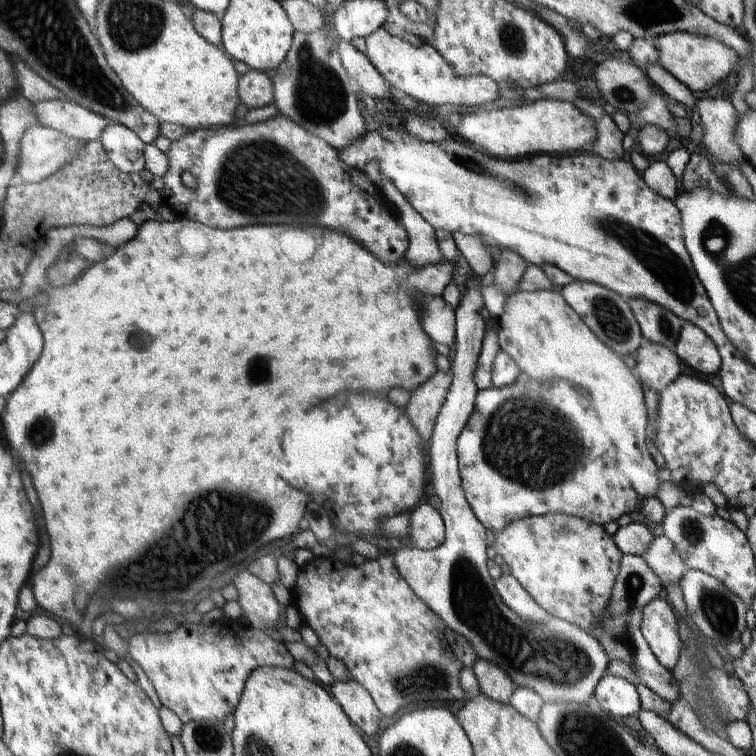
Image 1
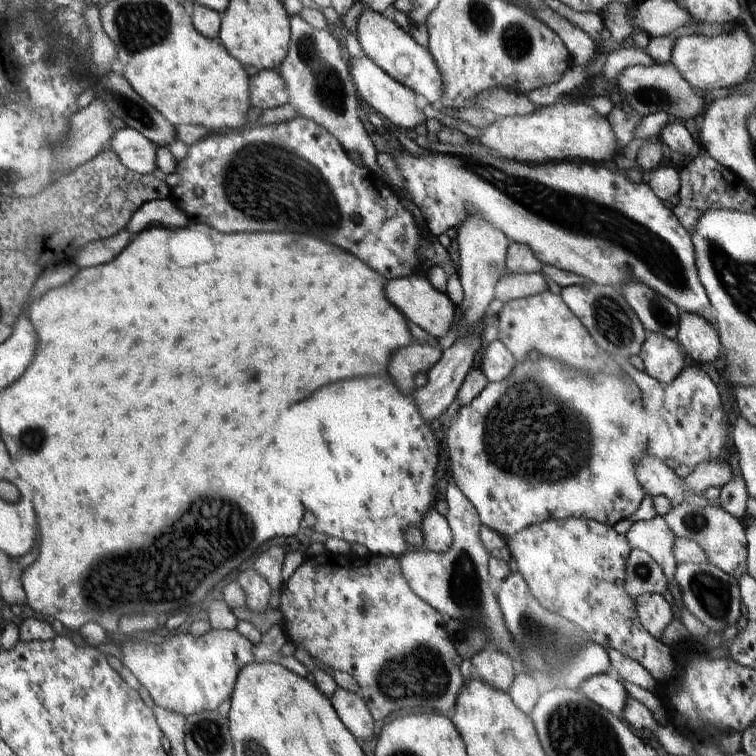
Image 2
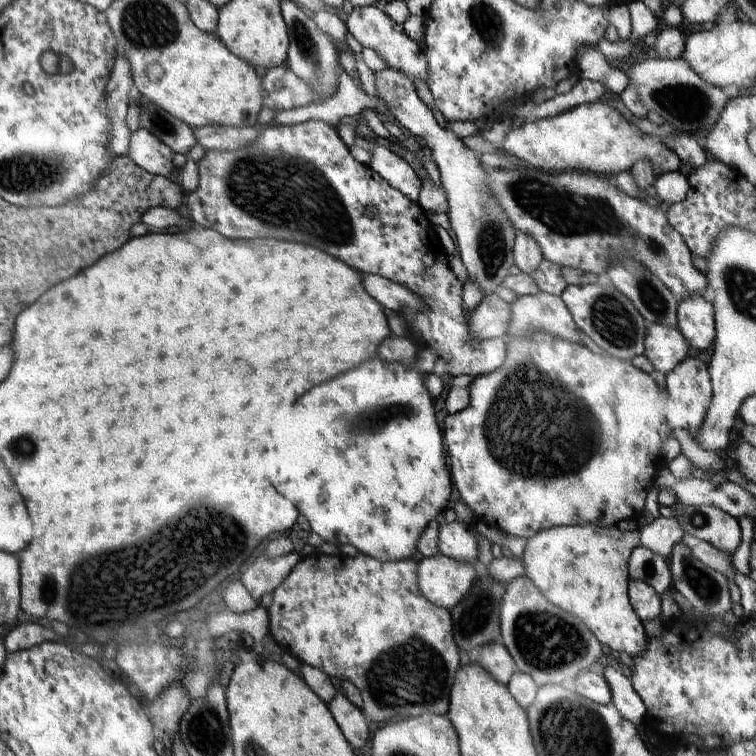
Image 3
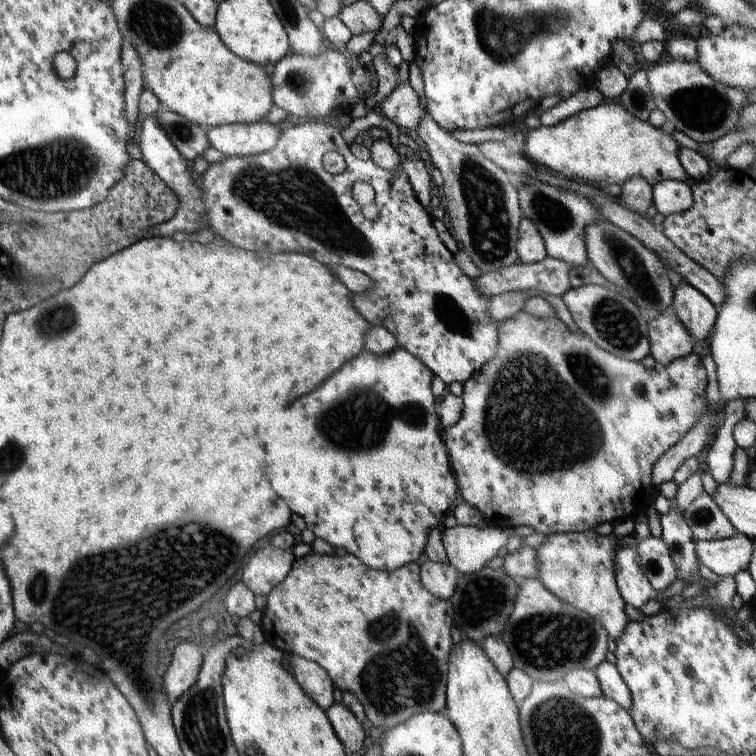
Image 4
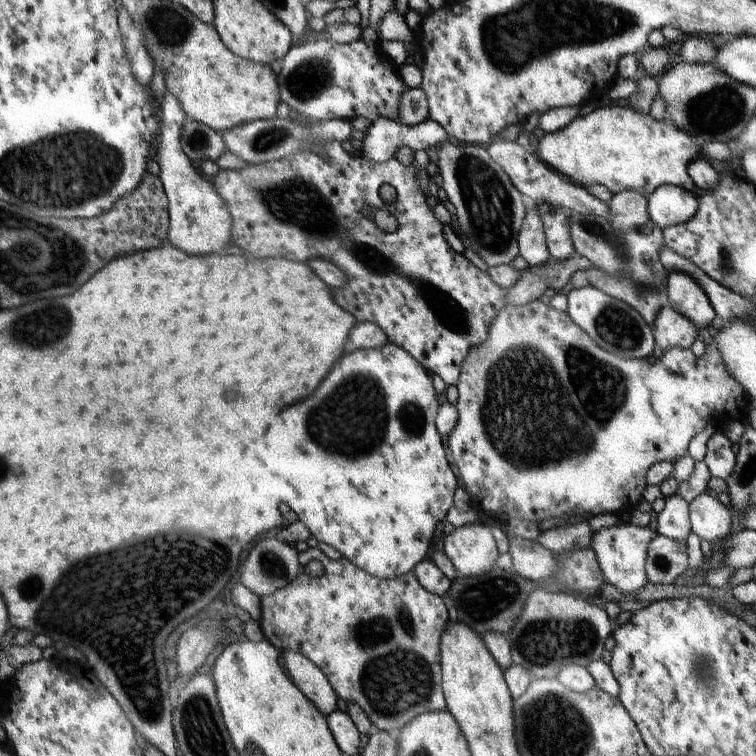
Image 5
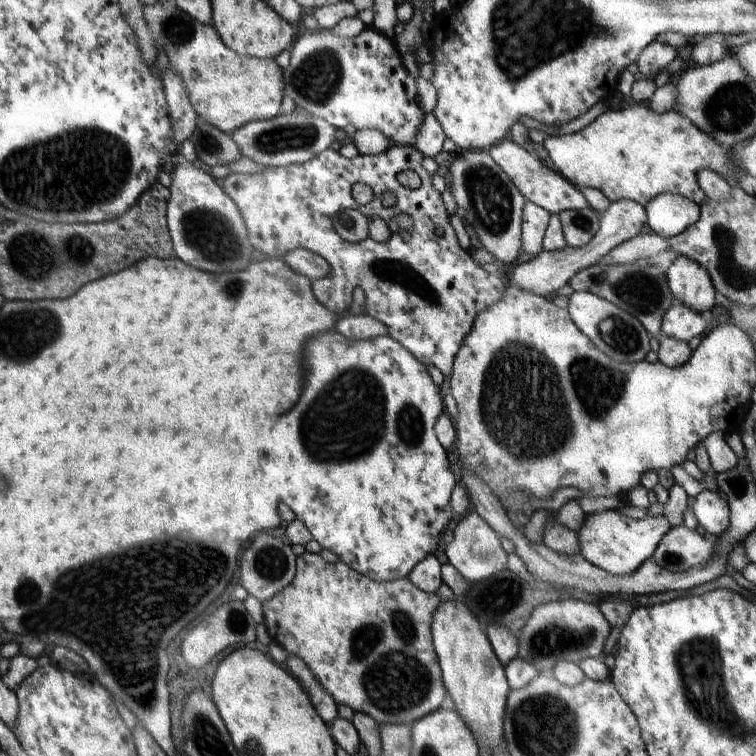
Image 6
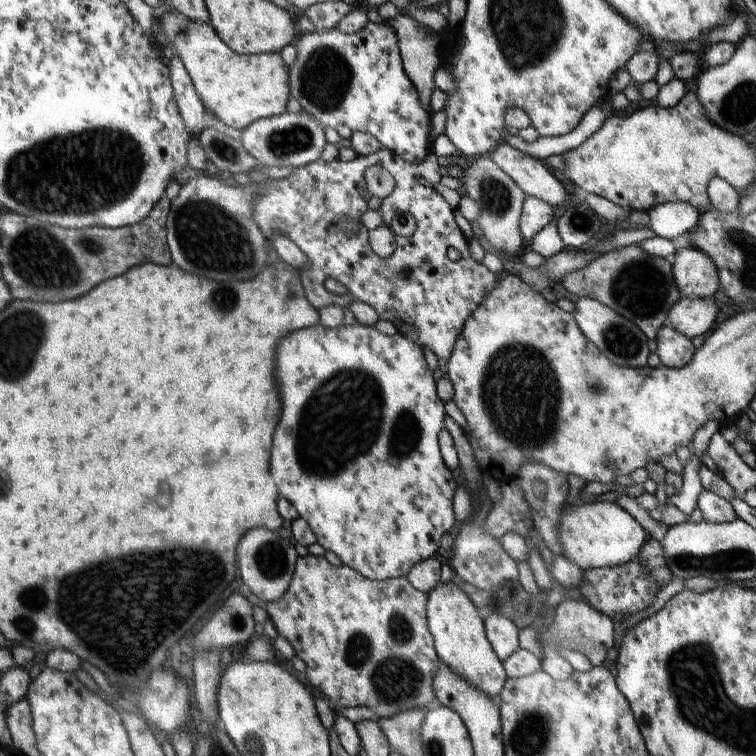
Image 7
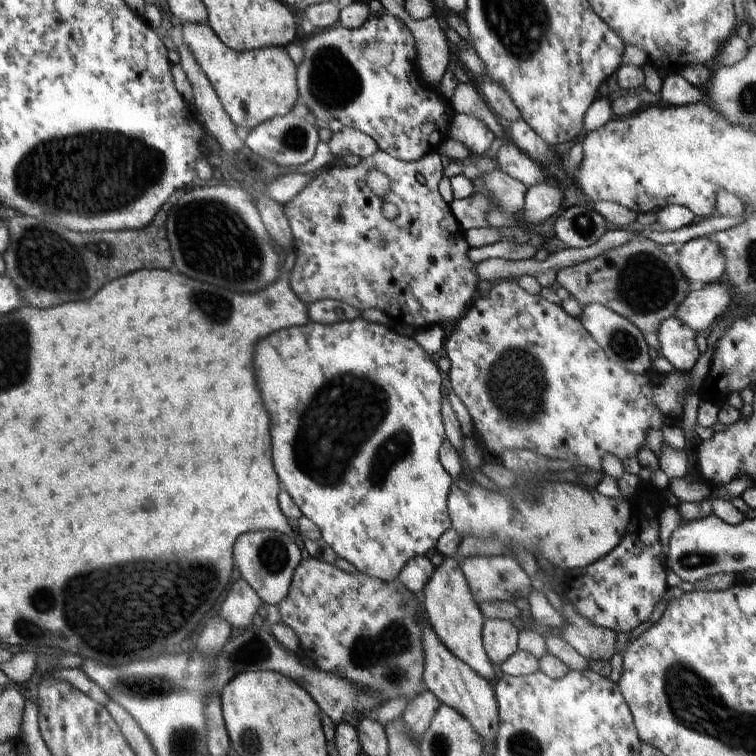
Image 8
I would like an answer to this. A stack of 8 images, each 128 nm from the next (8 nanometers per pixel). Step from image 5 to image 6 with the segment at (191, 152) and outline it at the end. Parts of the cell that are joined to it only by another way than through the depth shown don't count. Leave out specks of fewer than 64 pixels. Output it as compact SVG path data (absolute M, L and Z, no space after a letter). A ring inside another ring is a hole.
M200 118L196 120L196 128L189 139L198 158L208 166L230 166L231 163L242 158L236 142L229 134Z

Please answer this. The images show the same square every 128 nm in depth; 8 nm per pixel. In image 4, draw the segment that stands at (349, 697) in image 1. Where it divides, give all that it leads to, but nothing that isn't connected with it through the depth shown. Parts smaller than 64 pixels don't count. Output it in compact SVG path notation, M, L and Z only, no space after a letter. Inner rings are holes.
M334 703L328 710L325 710L326 716L338 736L340 742L344 742L346 748L350 750L360 750L366 740L366 731L356 716L344 706L344 703Z

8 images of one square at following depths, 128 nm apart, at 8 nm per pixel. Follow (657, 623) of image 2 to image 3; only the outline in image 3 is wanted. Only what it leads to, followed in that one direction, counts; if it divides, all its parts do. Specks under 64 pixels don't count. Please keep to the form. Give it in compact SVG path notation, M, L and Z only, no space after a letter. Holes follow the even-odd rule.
M628 576L628 598L641 621L654 620L662 614L660 595L642 580L630 580Z

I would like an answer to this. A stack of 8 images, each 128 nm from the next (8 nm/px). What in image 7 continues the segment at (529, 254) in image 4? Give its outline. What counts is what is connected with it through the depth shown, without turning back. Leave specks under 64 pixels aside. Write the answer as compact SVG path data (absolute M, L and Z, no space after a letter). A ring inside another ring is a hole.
M525 195L522 212L519 216L521 235L532 240L540 230L552 222L554 208L536 196Z

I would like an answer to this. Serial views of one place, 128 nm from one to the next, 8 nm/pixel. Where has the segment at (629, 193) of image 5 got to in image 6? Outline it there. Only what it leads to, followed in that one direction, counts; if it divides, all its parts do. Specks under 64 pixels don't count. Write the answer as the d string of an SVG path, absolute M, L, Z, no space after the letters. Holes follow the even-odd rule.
M618 200L611 202L606 212L601 213L600 228L593 236L592 240L580 248L574 248L566 245L562 250L542 251L534 259L517 264L513 271L512 282L517 286L527 290L535 295L541 295L548 298L554 296L564 288L573 276L578 272L594 266L605 260L607 254L614 250L619 244L628 242L631 238L640 235L647 230L647 214L645 207L632 202L632 200Z

